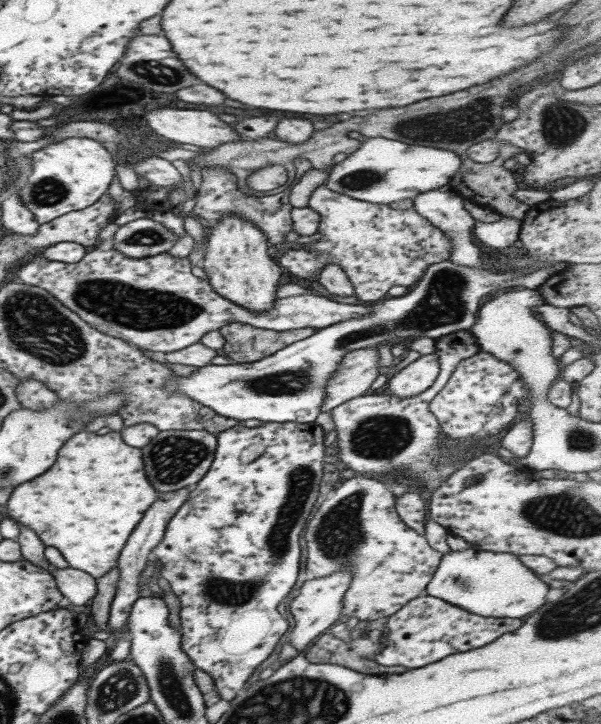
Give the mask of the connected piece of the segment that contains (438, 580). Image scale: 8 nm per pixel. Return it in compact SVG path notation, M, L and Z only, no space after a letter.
M473 548L461 551L449 551L442 555L433 576L425 587L423 594L440 598L449 605L457 606L470 614L488 618L521 618L531 614L545 602L545 594L549 589L547 580L536 575L517 560L517 554L504 551L489 551Z

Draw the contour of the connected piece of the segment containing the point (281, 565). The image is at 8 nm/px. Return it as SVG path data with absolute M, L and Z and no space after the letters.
M314 422L303 423L263 423L254 428L247 428L239 423L222 430L216 435L216 449L210 467L203 477L196 482L195 488L189 491L186 501L177 509L173 518L165 525L160 541L152 548L151 558L156 562L157 574L169 583L171 592L179 601L179 628L181 632L181 651L201 672L205 672L214 683L214 690L221 700L231 700L238 690L246 686L246 680L251 673L273 654L273 648L283 634L287 633L288 623L277 613L277 605L283 601L297 580L299 566L299 532L306 526L307 516L317 498L321 468L323 468L323 430Z

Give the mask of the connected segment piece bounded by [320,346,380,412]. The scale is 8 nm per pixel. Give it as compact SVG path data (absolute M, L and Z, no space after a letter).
M365 347L345 353L340 365L328 378L324 386L325 402L320 412L327 412L351 398L369 393L369 385L379 374L377 349Z

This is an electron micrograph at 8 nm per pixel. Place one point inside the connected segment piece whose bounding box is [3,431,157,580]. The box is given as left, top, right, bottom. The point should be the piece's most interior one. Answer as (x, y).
(85, 505)

